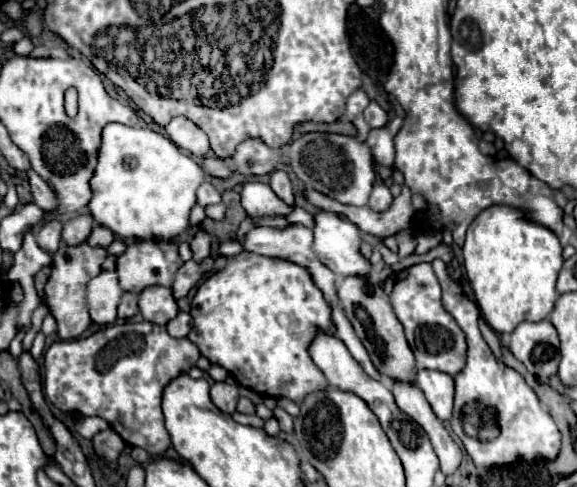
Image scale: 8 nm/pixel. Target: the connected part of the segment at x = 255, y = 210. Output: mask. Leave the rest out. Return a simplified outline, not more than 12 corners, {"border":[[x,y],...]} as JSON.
{"border":[[245,183],[249,217],[289,215],[295,209],[265,183]]}

